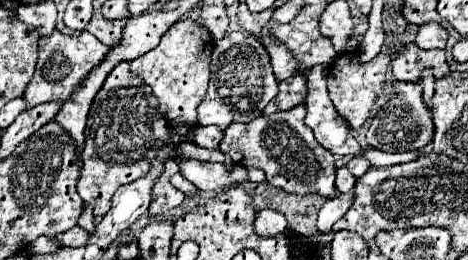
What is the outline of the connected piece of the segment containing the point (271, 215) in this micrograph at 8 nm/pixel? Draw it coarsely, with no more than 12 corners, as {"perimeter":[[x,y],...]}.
{"perimeter":[[264,209],[256,215],[256,233],[274,237],[284,233],[286,217]]}

